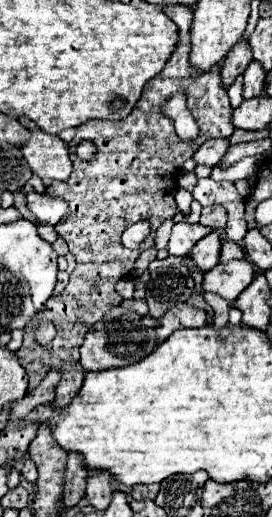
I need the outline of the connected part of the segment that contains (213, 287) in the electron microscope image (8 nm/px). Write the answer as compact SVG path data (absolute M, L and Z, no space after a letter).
M247 260L219 262L215 268L205 272L203 290L219 294L227 302L235 302L235 298L251 284L253 276L253 264Z

